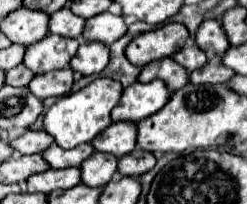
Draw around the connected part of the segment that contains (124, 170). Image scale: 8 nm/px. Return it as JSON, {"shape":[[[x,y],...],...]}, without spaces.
{"shape":[[[134,149],[132,153],[118,159],[118,173],[122,177],[140,177],[156,165],[156,157],[152,153],[140,153]]]}

